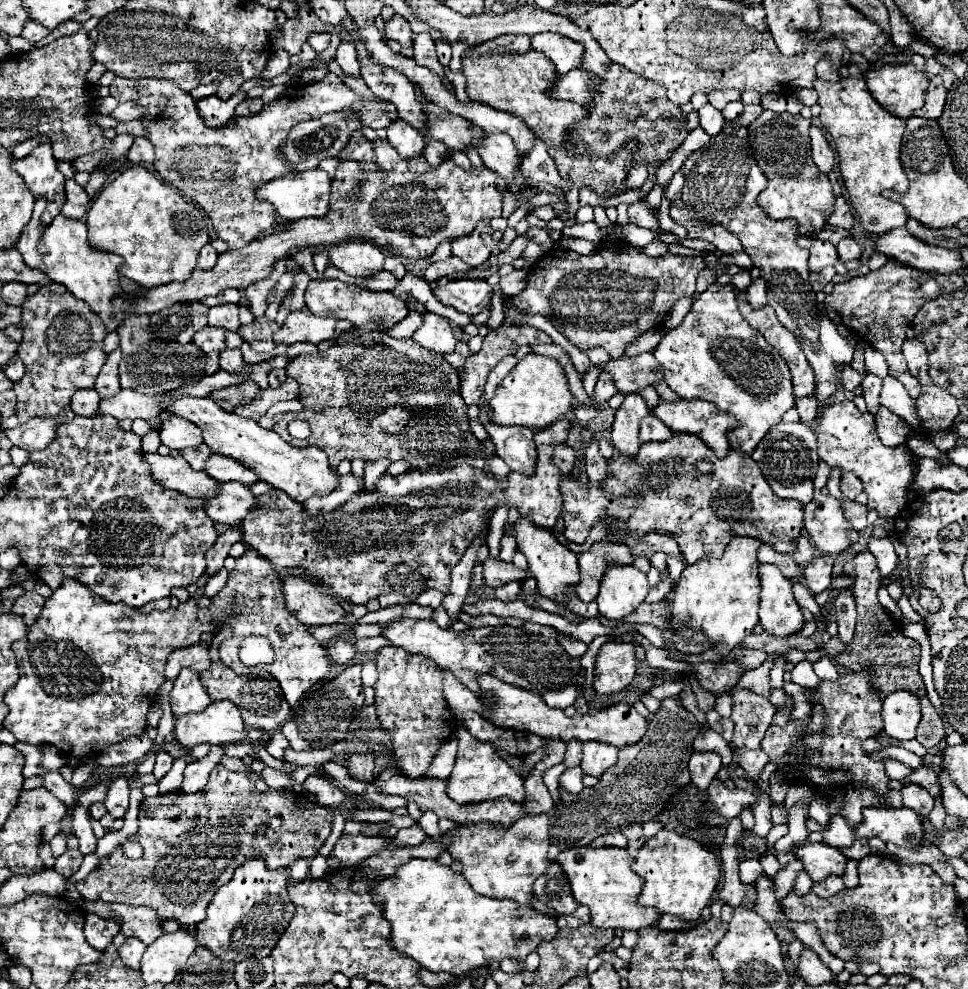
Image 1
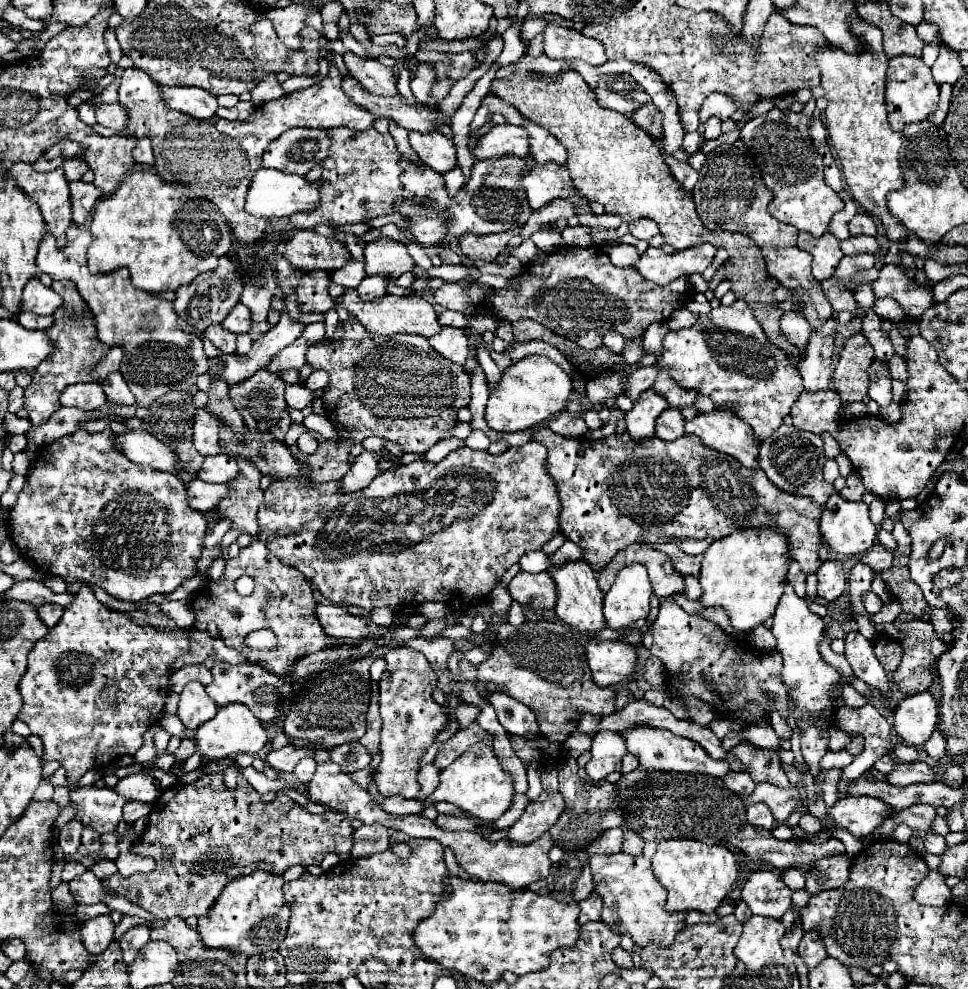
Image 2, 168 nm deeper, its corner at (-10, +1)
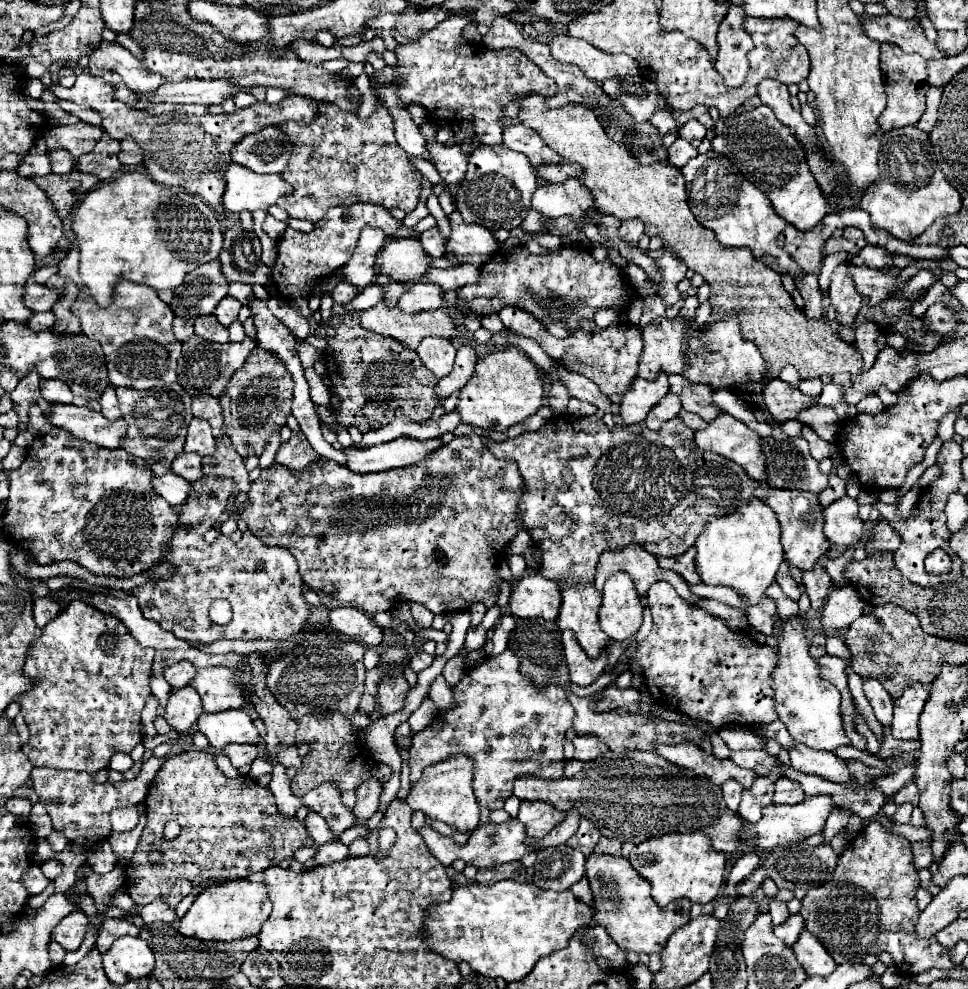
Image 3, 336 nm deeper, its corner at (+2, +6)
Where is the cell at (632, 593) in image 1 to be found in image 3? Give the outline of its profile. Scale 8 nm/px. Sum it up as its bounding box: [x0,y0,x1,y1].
[600,572,642,640]

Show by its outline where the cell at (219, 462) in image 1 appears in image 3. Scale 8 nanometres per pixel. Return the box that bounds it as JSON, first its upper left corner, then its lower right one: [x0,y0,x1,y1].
[172,452,202,482]

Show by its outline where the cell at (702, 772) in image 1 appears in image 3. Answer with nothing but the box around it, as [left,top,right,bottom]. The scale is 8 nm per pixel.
[722,780,742,810]

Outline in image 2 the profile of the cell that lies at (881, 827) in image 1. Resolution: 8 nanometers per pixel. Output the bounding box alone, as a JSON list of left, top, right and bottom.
[828,795,894,837]

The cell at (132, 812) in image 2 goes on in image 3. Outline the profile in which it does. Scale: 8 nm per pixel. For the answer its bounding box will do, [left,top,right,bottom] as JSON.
[112,808,138,832]

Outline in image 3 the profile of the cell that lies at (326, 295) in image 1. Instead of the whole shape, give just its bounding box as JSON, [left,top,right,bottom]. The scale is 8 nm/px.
[360,302,456,350]

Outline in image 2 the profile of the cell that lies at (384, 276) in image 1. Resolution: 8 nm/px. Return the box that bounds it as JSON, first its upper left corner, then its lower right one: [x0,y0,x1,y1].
[358,275,390,299]

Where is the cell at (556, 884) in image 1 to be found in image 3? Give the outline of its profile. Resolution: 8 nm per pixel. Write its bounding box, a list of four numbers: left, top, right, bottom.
[532,844,586,890]

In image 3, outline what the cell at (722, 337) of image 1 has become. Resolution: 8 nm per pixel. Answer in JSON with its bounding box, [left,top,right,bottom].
[638,318,764,390]

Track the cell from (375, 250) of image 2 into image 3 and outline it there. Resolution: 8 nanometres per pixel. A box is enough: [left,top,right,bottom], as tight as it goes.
[376,238,430,284]

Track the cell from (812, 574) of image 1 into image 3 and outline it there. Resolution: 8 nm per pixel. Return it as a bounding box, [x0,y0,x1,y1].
[804,566,832,610]

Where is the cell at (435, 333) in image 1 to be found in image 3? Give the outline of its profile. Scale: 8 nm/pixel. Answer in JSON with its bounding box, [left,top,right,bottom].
[416,338,456,380]

